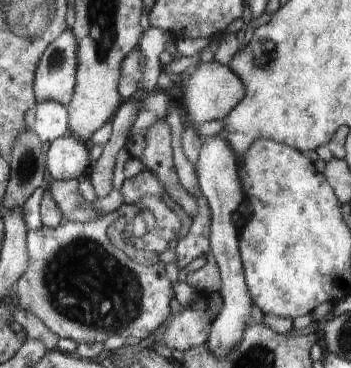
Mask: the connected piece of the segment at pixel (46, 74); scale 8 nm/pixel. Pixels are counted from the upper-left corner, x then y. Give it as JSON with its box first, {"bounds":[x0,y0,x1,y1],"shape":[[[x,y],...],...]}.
{"bounds":[33,28,77,108],"shape":[[[67,28],[41,55],[33,81],[36,104],[55,101],[66,108],[74,93],[77,65],[77,43],[72,29]]]}

